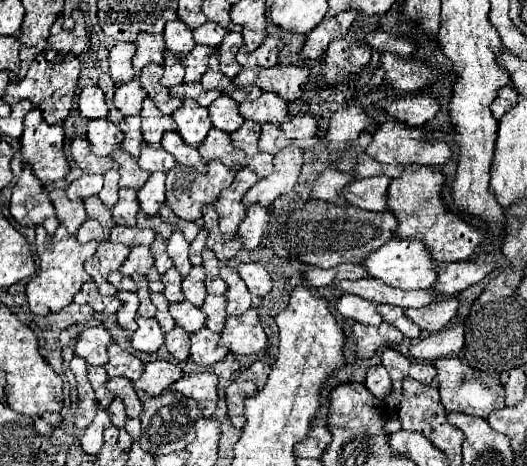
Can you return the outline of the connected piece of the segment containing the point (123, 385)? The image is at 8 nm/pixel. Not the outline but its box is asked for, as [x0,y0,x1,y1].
[107,377,141,417]

